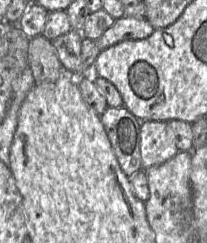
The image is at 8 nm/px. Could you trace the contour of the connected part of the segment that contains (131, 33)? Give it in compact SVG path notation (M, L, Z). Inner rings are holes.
M122 17L116 19L114 24L104 34L95 40L100 51L105 50L121 41L141 40L149 37L154 31L146 18Z

